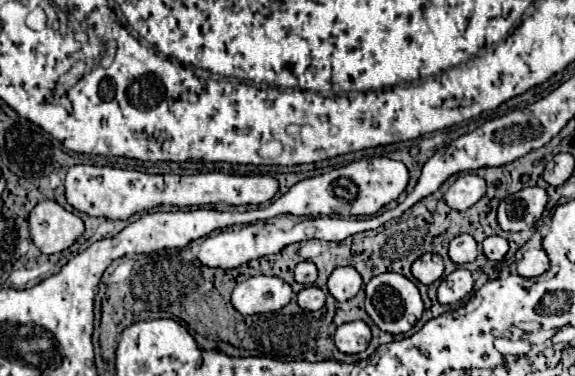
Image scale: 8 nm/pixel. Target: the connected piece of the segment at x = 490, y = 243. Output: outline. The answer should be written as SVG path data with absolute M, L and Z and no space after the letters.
M486 237L482 247L484 247L484 255L490 261L502 261L504 255L508 253L508 241L504 237Z

